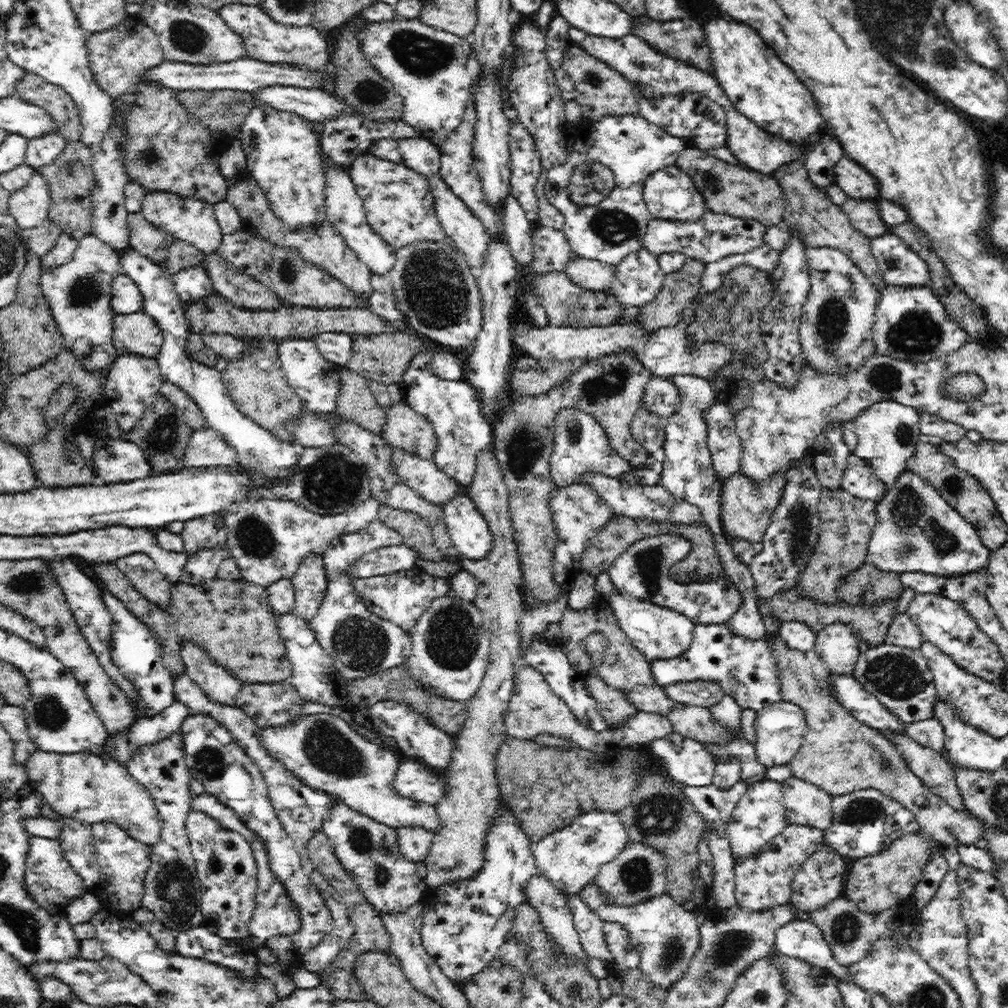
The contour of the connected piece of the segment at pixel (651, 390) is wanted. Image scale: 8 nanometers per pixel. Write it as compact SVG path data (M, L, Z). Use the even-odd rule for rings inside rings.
M654 377L645 389L640 408L656 412L665 421L681 406L681 395L673 380L667 380L667 377Z

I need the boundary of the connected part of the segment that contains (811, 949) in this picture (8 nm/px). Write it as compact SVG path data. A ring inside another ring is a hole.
M797 919L779 928L773 949L826 970L838 982L852 982L849 968L838 964L822 930L811 920Z

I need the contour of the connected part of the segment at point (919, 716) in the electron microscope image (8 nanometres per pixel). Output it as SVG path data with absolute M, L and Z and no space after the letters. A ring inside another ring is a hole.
M887 643L870 647L858 656L852 676L906 724L935 716L935 705L939 700L938 689L934 684L928 659L922 656L920 650L899 648Z

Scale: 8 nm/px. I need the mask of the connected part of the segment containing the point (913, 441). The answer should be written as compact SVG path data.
M887 401L874 404L860 413L860 416L853 421L856 427L855 433L858 435L858 443L853 452L864 459L875 471L876 476L888 484L890 489L902 472L907 470L906 460L914 455L920 442L919 411L898 402Z

